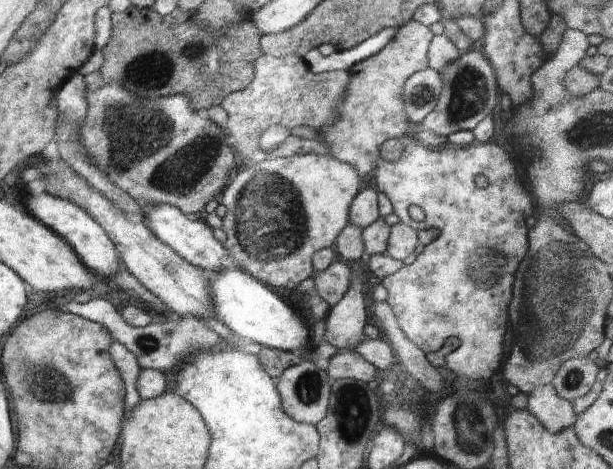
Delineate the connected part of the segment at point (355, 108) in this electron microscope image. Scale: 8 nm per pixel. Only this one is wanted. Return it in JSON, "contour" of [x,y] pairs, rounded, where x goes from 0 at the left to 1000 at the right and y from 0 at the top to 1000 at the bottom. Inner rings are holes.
{"contour":[[[669,43],[644,68],[644,79],[633,87],[612,117],[582,132],[569,154],[569,186],[564,186],[560,211],[550,230],[550,254],[540,267],[519,273],[519,299],[537,316],[537,328],[548,341],[573,350],[586,369],[607,371],[618,354],[617,324],[630,299],[649,299],[666,286],[666,241],[657,215],[657,183],[677,154],[698,145],[698,100],[708,81],[700,58],[679,43]]]}

